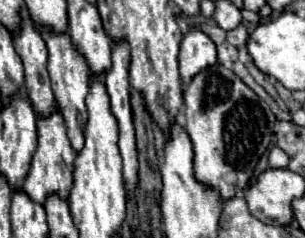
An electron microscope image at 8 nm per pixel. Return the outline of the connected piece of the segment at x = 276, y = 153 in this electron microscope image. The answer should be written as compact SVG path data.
M274 147L270 151L270 167L272 169L286 169L288 167L288 155L280 147Z

